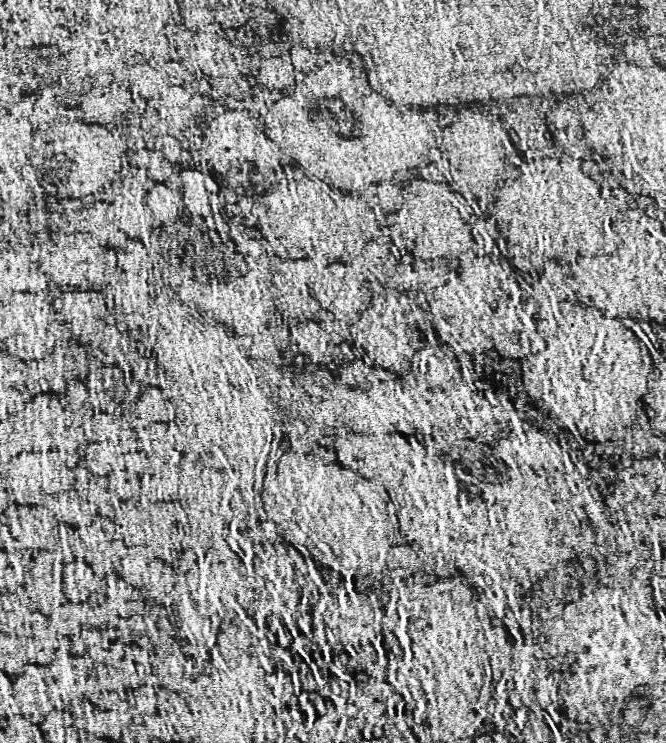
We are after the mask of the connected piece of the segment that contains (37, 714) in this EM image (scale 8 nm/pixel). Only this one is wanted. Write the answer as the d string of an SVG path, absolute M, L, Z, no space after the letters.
M28 665L14 681L14 707L18 711L18 715L28 721L30 725L40 725L42 717L48 715L50 711L56 709L64 709L64 703L58 697L58 691L50 679L50 671L48 667L38 667L38 665Z

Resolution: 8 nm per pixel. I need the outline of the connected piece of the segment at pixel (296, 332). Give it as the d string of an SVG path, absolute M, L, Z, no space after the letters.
M302 321L294 327L290 327L290 337L292 337L292 343L302 353L306 353L314 363L328 363L332 359L328 343L324 339L322 323Z

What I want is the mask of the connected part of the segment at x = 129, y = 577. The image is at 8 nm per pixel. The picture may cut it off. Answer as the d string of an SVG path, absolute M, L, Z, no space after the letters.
M142 545L140 547L128 547L124 557L122 557L120 569L118 569L118 577L126 585L132 585L132 587L138 589L142 585L142 577L146 573L146 565L148 565L146 549Z

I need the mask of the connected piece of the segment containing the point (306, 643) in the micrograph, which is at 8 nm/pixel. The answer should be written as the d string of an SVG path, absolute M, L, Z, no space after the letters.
M300 633L298 637L294 638L293 643L294 645L292 645L291 650L292 653L296 655L296 659L310 663L312 659L312 653L314 651L314 643L312 643L312 639L310 639L308 635Z

